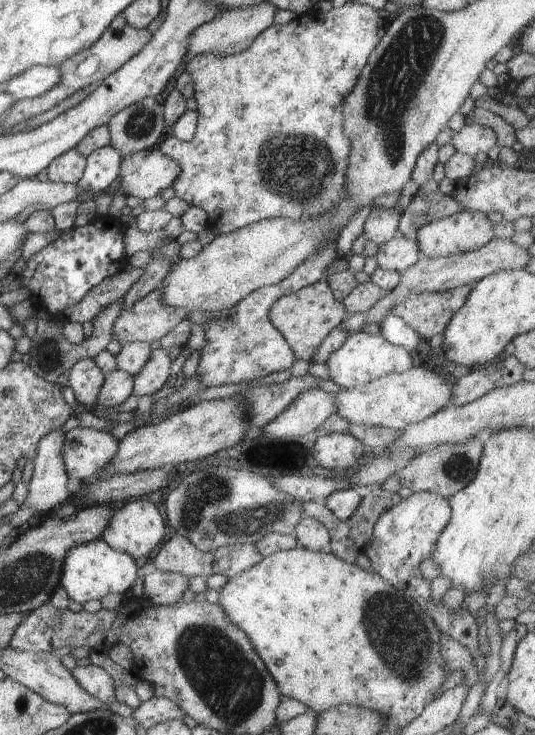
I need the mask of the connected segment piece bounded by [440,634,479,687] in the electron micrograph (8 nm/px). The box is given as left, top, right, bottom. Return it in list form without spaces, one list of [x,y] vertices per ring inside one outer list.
[[[441,634],[440,650],[449,674],[454,670],[464,670],[464,684],[470,687],[479,682],[479,668],[474,654],[467,646]]]

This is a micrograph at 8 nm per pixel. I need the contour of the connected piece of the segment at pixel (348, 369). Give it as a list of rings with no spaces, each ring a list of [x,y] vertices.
[[[358,331],[350,333],[325,362],[331,380],[343,389],[365,385],[371,380],[390,373],[403,373],[412,368],[410,351],[389,343],[382,335],[371,335]]]

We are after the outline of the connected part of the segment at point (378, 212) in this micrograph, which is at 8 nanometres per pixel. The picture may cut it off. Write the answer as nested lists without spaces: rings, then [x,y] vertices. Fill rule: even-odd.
[[[376,208],[371,210],[364,223],[364,238],[376,244],[384,244],[398,234],[401,211],[392,208]]]

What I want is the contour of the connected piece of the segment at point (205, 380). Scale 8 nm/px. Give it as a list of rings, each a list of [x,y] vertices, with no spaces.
[[[335,242],[326,243],[280,282],[266,288],[256,289],[229,309],[224,318],[210,319],[206,322],[204,327],[206,345],[199,350],[200,362],[196,372],[201,386],[206,389],[211,386],[222,386],[222,384],[252,382],[256,378],[268,376],[273,372],[288,374],[292,363],[297,358],[282,333],[269,319],[270,307],[284,295],[322,281],[324,272],[339,257]]]

